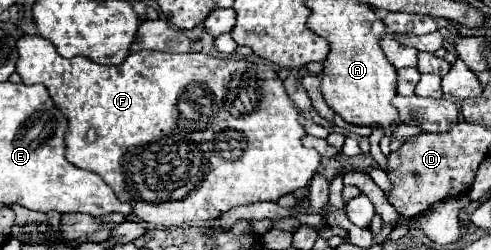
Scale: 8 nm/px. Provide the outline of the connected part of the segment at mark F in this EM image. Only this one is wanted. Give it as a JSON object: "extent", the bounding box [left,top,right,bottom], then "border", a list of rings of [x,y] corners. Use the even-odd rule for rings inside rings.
{"extent":[16,36,320,226],"border":[[[22,36],[16,42],[18,48],[18,62],[16,62],[16,72],[20,74],[24,84],[42,84],[46,86],[52,102],[60,106],[60,110],[66,114],[68,120],[68,130],[64,136],[66,142],[66,158],[70,164],[76,168],[84,168],[90,172],[96,172],[104,178],[108,186],[116,192],[116,196],[122,202],[128,202],[132,206],[132,214],[140,222],[150,222],[156,226],[190,226],[192,222],[206,222],[222,216],[230,208],[242,206],[242,204],[254,204],[254,202],[276,202],[280,196],[288,192],[296,192],[298,188],[306,188],[312,176],[316,174],[320,166],[320,154],[316,150],[304,148],[300,138],[306,134],[302,124],[298,122],[300,110],[294,106],[290,96],[284,90],[282,80],[278,74],[262,62],[248,62],[246,58],[212,58],[206,54],[168,54],[168,52],[154,52],[154,50],[140,50],[130,54],[120,66],[104,66],[96,64],[88,58],[76,56],[72,60],[62,58],[52,42],[48,42],[42,36]]]}

